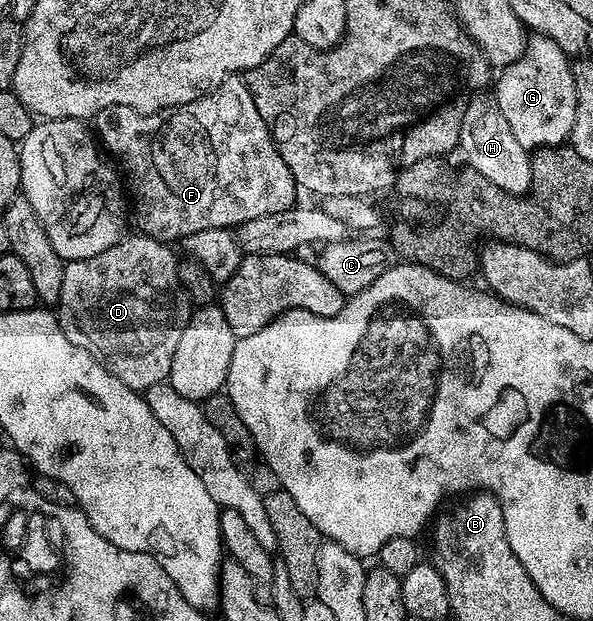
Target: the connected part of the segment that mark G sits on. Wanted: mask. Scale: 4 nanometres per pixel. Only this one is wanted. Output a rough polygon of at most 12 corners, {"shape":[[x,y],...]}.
{"shape":[[534,34],[496,76],[497,108],[526,149],[575,125],[570,56]]}

